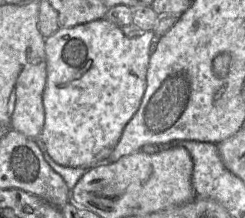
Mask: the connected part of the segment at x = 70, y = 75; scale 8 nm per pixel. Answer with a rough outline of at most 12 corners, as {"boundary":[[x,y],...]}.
{"boundary":[[106,18],[45,38],[40,138],[108,161],[147,87],[153,31]]}

